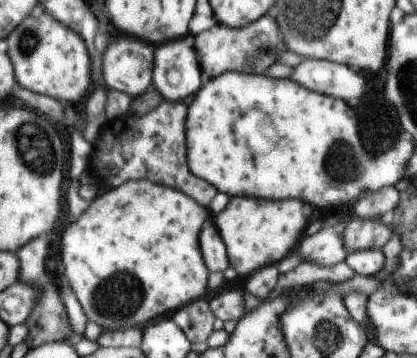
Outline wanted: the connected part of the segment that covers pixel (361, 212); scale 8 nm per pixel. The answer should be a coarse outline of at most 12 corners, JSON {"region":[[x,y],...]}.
{"region":[[387,186],[361,194],[354,216],[381,219],[393,212],[400,192]]}

